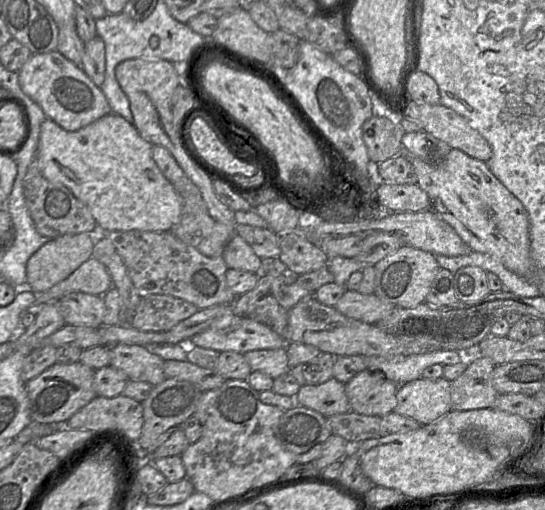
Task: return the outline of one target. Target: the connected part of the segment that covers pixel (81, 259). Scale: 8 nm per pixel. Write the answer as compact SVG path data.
M79 233L48 240L27 261L27 288L35 294L41 294L68 278L92 257L95 237L96 235L91 233Z

